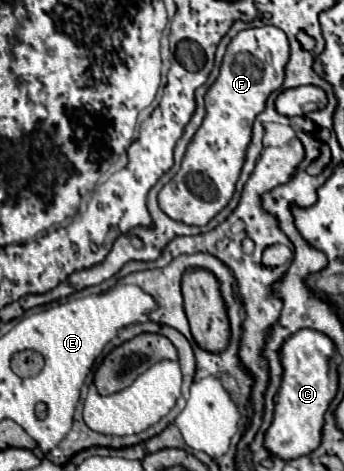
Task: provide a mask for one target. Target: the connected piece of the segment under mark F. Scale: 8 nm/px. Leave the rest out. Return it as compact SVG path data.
M275 25L249 27L231 39L219 77L205 93L205 119L187 145L181 169L159 191L163 213L175 221L203 227L229 203L245 161L253 119L265 109L269 93L283 85L285 61L289 61L287 35Z

